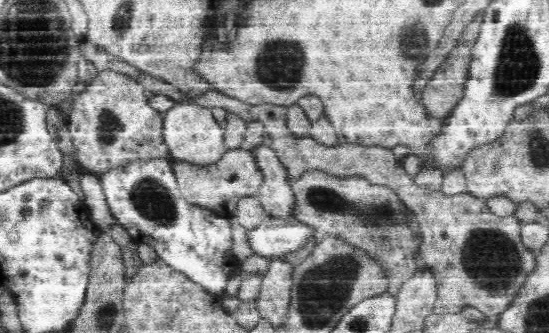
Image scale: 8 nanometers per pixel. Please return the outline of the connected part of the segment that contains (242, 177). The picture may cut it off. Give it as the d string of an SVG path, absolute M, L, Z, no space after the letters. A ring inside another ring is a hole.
M253 149L228 150L223 158L208 165L177 160L173 160L173 163L183 198L192 205L209 210L217 217L231 215L240 197L255 197L265 182L265 175L257 162L257 153Z

